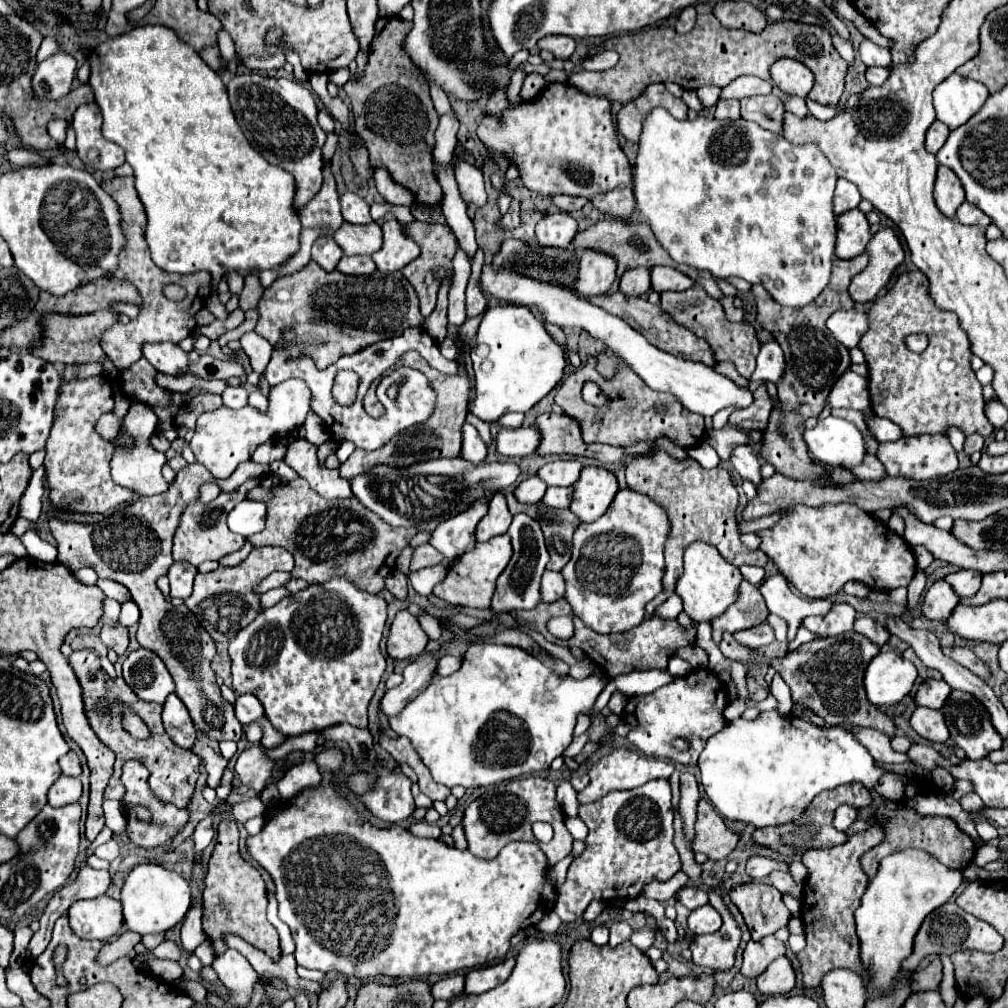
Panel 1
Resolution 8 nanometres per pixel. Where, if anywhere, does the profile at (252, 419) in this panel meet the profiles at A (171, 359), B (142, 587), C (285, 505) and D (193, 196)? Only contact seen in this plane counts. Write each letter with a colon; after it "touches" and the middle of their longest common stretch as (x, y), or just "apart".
A: apart
B: touches (217, 477)
C: apart
D: apart

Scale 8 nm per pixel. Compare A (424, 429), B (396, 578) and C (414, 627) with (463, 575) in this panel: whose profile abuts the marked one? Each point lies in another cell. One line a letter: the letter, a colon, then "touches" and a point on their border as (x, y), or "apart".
A: apart
B: apart
C: apart

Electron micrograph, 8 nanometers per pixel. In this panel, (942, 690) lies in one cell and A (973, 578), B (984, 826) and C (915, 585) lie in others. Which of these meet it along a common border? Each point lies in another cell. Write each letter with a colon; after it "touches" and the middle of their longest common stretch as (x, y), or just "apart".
A: apart
B: apart
C: apart

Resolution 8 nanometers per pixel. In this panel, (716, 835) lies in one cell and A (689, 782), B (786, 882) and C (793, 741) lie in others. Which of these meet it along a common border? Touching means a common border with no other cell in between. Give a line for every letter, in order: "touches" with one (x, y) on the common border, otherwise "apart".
A: touches (695, 820)
B: apart
C: touches (715, 808)

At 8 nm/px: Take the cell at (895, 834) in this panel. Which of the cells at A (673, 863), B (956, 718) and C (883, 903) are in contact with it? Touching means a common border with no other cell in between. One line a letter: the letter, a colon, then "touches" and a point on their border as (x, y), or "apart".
A: apart
B: apart
C: touches (918, 849)

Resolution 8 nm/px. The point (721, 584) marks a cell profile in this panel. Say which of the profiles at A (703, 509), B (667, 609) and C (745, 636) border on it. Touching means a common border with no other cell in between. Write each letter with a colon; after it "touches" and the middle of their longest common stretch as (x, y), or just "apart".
A: touches (707, 544)
B: touches (681, 599)
C: apart

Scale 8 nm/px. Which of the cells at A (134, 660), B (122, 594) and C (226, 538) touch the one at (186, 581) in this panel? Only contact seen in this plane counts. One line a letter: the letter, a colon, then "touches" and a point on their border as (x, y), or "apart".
A: apart
B: apart
C: touches (188, 561)

